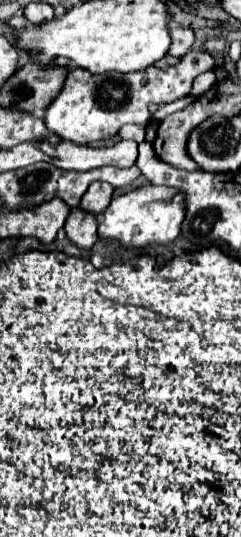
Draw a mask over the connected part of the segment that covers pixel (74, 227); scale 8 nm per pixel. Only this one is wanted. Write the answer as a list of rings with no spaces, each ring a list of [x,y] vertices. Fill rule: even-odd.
[[[72,208],[64,230],[78,248],[90,250],[98,240],[98,218],[90,212],[84,212],[82,208]]]

